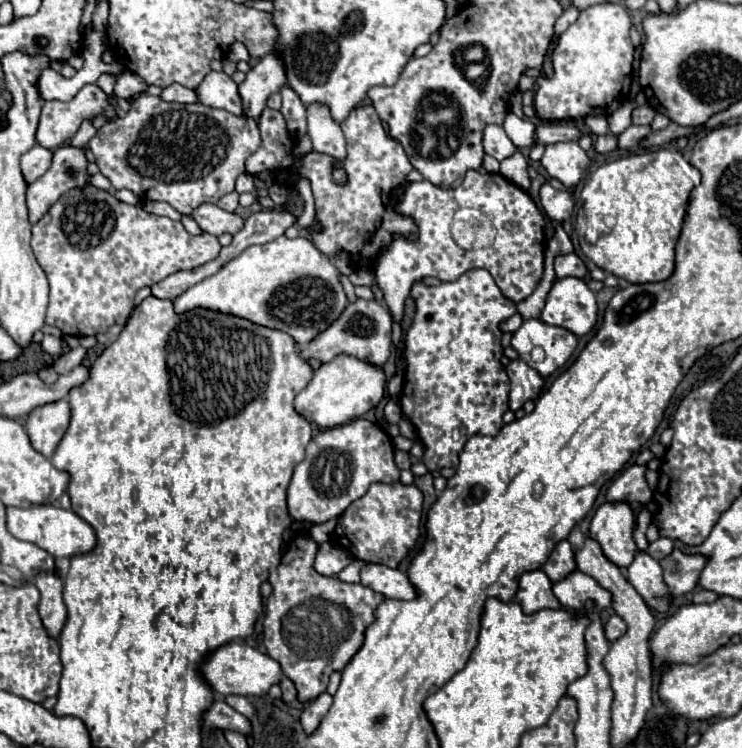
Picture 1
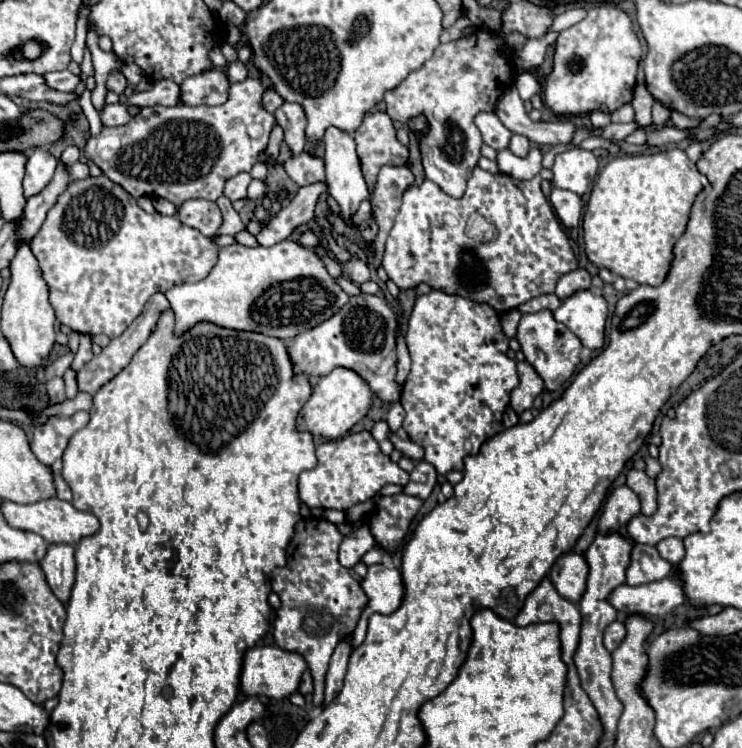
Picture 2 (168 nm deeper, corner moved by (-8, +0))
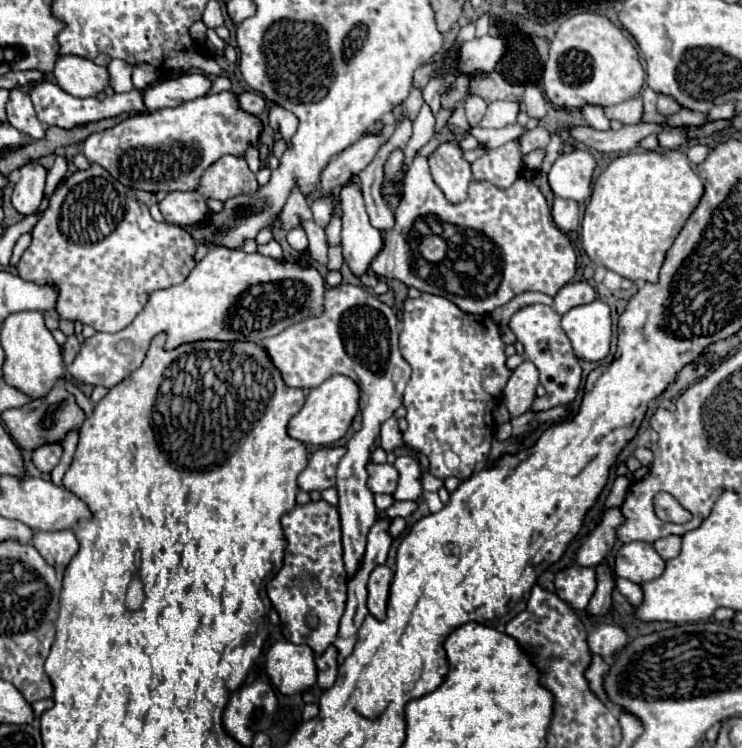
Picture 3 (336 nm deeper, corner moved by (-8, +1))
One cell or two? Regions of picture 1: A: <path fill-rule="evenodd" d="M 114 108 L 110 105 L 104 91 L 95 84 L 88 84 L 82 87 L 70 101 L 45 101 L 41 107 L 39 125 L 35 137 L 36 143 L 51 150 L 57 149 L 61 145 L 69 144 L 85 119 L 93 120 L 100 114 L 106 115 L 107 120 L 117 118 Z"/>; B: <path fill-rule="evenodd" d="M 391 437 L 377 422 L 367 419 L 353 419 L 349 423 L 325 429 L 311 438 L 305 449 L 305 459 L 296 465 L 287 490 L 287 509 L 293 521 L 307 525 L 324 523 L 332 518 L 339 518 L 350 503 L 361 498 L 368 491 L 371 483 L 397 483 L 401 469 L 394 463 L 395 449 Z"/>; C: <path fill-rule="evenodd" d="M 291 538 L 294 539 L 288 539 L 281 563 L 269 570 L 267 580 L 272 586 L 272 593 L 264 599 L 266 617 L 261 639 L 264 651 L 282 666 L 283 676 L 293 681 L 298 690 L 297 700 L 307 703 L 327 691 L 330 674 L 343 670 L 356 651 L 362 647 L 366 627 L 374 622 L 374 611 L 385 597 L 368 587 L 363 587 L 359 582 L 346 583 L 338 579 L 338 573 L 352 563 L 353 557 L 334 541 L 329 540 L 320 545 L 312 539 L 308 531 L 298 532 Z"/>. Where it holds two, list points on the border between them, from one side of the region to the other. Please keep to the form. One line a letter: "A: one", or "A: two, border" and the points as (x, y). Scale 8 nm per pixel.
A: one
B: one
C: two, border (321, 545), (315, 554), (313, 567), (320, 574), (336, 576)

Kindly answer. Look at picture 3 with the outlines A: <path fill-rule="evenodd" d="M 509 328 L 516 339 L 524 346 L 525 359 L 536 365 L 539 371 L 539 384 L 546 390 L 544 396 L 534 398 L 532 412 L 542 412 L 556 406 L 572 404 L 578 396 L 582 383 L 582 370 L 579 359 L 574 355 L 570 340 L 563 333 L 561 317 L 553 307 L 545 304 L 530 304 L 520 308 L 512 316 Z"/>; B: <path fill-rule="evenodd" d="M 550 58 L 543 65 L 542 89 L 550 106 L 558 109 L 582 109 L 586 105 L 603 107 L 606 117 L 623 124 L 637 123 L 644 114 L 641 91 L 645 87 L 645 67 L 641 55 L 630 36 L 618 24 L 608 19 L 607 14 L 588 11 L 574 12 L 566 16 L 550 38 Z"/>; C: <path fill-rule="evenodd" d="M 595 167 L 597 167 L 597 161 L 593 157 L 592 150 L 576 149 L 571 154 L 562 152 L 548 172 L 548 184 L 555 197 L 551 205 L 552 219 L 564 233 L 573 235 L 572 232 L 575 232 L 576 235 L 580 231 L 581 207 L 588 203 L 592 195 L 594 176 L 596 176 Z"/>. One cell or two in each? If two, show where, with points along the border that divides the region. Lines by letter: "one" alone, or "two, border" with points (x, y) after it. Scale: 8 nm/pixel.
A: one
B: two, border (640, 94), (638, 93), (634, 97), (620, 103), (603, 107)
C: two, border (555, 197), (573, 199), (581, 206)

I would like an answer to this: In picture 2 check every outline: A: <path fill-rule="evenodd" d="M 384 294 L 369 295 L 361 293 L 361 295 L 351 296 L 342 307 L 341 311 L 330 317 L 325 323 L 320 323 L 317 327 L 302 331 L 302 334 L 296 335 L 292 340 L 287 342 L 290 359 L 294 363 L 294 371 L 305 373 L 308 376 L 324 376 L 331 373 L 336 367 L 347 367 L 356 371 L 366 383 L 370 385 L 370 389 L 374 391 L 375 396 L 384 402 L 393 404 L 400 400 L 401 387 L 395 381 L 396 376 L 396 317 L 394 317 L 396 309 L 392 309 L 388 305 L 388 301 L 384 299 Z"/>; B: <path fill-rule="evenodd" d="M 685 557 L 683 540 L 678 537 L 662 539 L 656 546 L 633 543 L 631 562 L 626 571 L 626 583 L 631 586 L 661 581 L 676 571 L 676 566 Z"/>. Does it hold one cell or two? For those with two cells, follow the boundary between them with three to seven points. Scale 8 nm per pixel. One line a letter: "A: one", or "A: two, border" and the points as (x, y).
A: one
B: two, border (655, 546), (659, 554), (675, 567)

